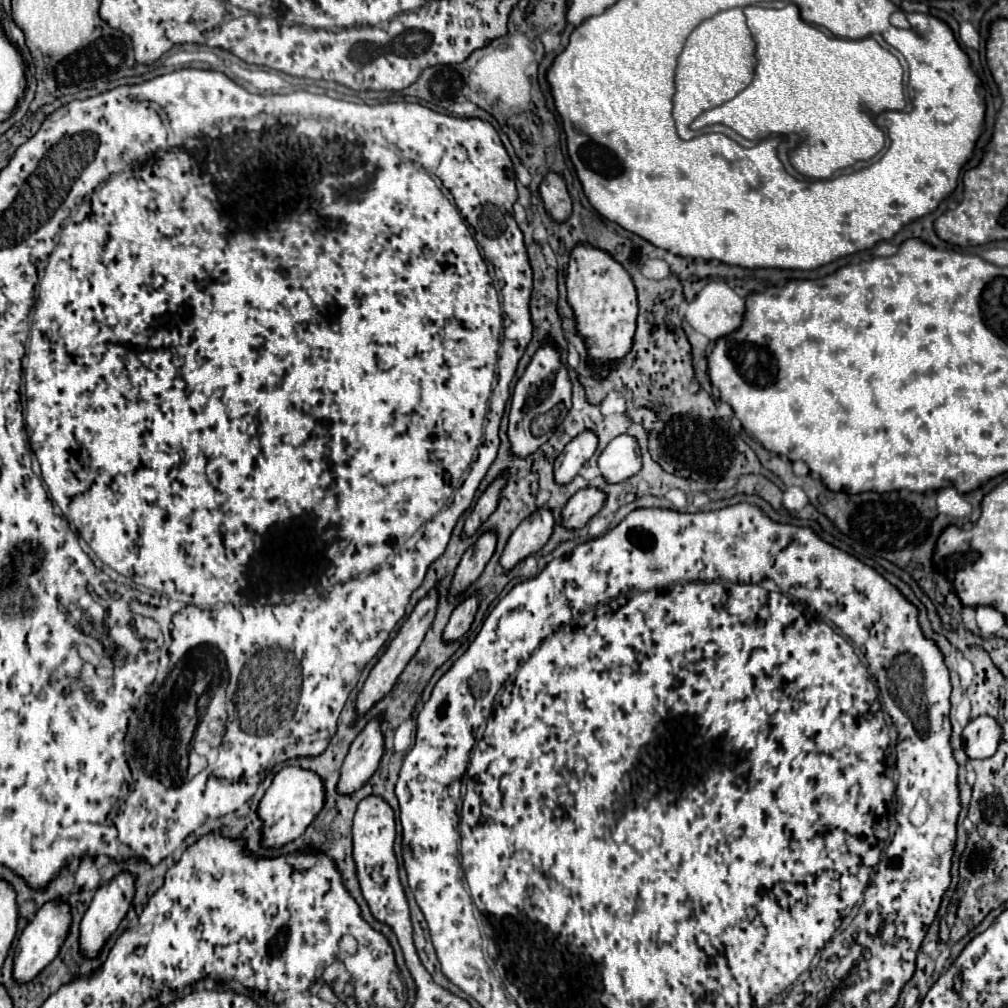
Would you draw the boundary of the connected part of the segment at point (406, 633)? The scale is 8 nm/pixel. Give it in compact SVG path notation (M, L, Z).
M426 595L426 599L422 599L422 603L418 603L418 605L414 607L414 611L412 611L410 617L406 619L406 623L400 627L398 635L392 639L392 643L388 645L388 649L384 651L384 655L382 655L382 657L378 659L378 663L370 669L370 673L368 673L368 677L366 677L366 681L364 681L364 687L360 689L360 693L358 693L358 697L356 697L356 707L354 707L354 709L356 709L356 715L358 715L358 717L364 717L382 697L386 697L386 695L392 691L392 687L396 685L400 673L404 671L404 667L408 665L408 661L412 659L412 655L416 653L416 649L420 647L420 643L422 643L422 639L424 639L424 635L426 635L430 623L434 621L436 601L438 601L438 599L434 599L434 595Z

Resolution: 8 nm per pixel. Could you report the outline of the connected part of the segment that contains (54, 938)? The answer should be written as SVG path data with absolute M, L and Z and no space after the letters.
M46 903L46 907L42 907L42 911L34 915L34 919L26 925L26 929L18 939L18 947L14 949L14 971L12 971L14 981L30 983L48 963L52 963L54 955L58 955L66 939L68 929L70 929L70 915L66 915L66 903L58 903L58 907L50 907L50 903Z

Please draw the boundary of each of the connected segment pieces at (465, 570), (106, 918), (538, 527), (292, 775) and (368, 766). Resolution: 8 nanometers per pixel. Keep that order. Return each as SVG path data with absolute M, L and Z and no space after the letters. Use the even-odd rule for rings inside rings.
M488 531L462 555L458 569L454 573L454 579L450 583L450 589L448 589L450 597L464 593L480 577L480 573L484 571L486 563L490 561L490 557L494 553L494 543L496 543L494 533Z
M120 873L108 885L102 885L96 891L88 911L84 913L84 917L80 921L80 939L78 941L80 941L80 953L82 955L86 955L88 959L94 959L100 955L104 943L118 929L120 921L126 917L130 903L132 903L132 897L134 897L134 877L130 873Z
M538 509L538 511L534 511L534 515L526 517L516 527L512 537L508 539L504 553L500 557L500 565L502 565L504 573L514 569L528 555L540 551L546 545L546 541L550 539L552 527L554 527L554 517L546 509Z
M300 767L280 769L258 803L258 817L262 819L260 845L264 849L284 847L286 843L294 841L306 831L306 827L314 821L320 809L322 809L322 779L318 779L318 775L314 775L312 771Z
M380 719L370 721L362 729L362 733L354 739L340 771L340 781L336 785L338 795L350 795L362 789L362 785L374 775L384 751L380 725L382 725Z

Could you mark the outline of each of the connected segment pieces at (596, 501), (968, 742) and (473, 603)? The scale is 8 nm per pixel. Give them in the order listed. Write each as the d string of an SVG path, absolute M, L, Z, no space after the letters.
M588 487L578 491L576 495L570 497L570 501L566 503L564 511L562 511L562 527L566 529L580 529L588 523L590 517L594 517L602 505L606 501L606 495L602 495L602 491Z
M988 715L968 721L968 725L962 729L966 755L970 759L986 759L994 755L994 751L998 749L1000 735L1002 735L1002 729Z
M468 597L466 601L462 601L454 611L452 611L452 617L444 629L444 635L442 639L446 643L454 643L458 641L472 625L474 621L474 615L476 615L476 609L478 609L478 599L474 597Z

